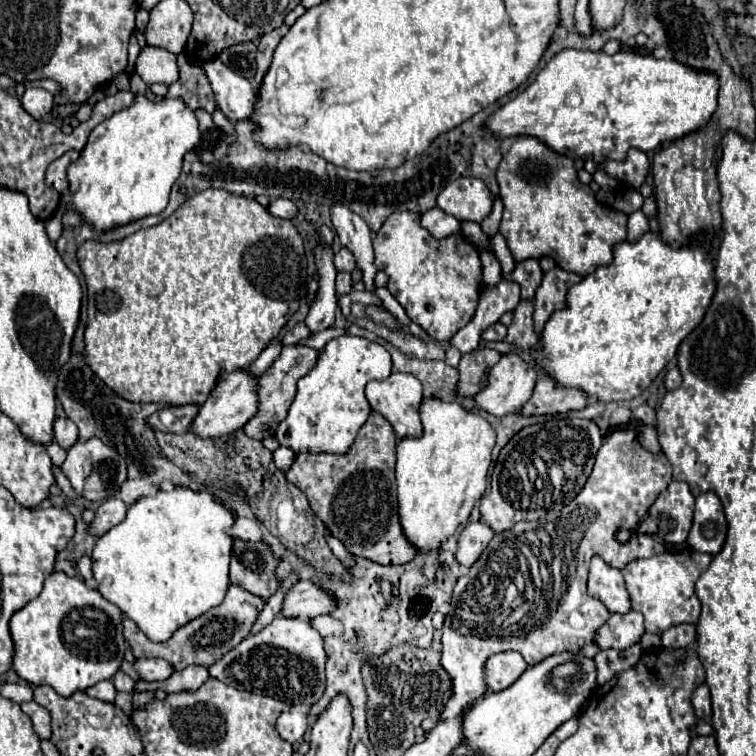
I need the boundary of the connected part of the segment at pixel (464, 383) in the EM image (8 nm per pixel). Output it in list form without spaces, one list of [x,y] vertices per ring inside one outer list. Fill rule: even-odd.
[[[479,345],[475,351],[463,355],[459,361],[459,367],[457,367],[459,369],[459,383],[455,387],[455,393],[459,397],[473,397],[485,385],[489,369],[499,359],[501,359],[499,351],[483,347],[483,345]]]

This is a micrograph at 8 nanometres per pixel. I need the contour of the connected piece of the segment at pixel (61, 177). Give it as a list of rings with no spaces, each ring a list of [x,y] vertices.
[[[65,153],[61,155],[59,159],[55,159],[49,167],[47,167],[47,173],[45,173],[45,181],[49,187],[57,189],[59,193],[65,191],[67,187],[67,165],[73,161],[73,155],[71,153]]]

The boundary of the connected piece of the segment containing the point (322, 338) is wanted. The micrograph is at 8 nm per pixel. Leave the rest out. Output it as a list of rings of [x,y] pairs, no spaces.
[[[330,327],[307,338],[305,341],[302,339],[299,345],[305,344],[315,350],[321,350],[331,339],[347,333],[347,329]]]

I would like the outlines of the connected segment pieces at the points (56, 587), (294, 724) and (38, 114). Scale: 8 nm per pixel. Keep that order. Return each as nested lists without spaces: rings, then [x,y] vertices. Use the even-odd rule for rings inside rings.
[[[51,573],[45,579],[41,595],[29,601],[23,609],[13,613],[9,621],[9,631],[11,631],[13,645],[15,645],[15,653],[13,653],[15,673],[33,685],[51,685],[63,697],[69,697],[75,691],[93,687],[95,683],[103,679],[111,679],[119,671],[119,665],[123,659],[125,639],[123,639],[123,629],[121,629],[121,611],[115,605],[107,603],[99,595],[99,591],[89,589],[83,583],[83,579],[67,577],[65,573]]]
[[[292,705],[288,711],[281,713],[275,725],[277,733],[289,743],[301,741],[308,727],[308,710],[309,707],[303,707],[303,705]]]
[[[25,89],[21,97],[23,109],[33,117],[33,119],[43,119],[51,107],[53,107],[53,95],[45,89]]]

